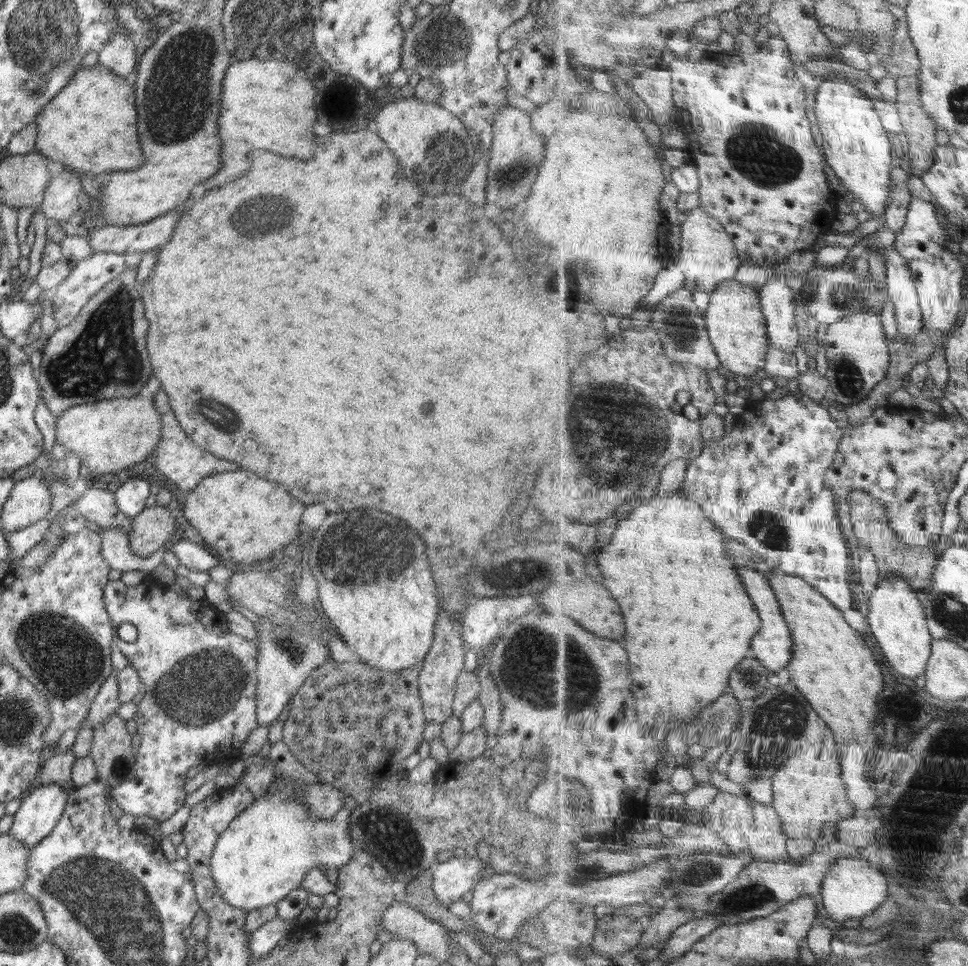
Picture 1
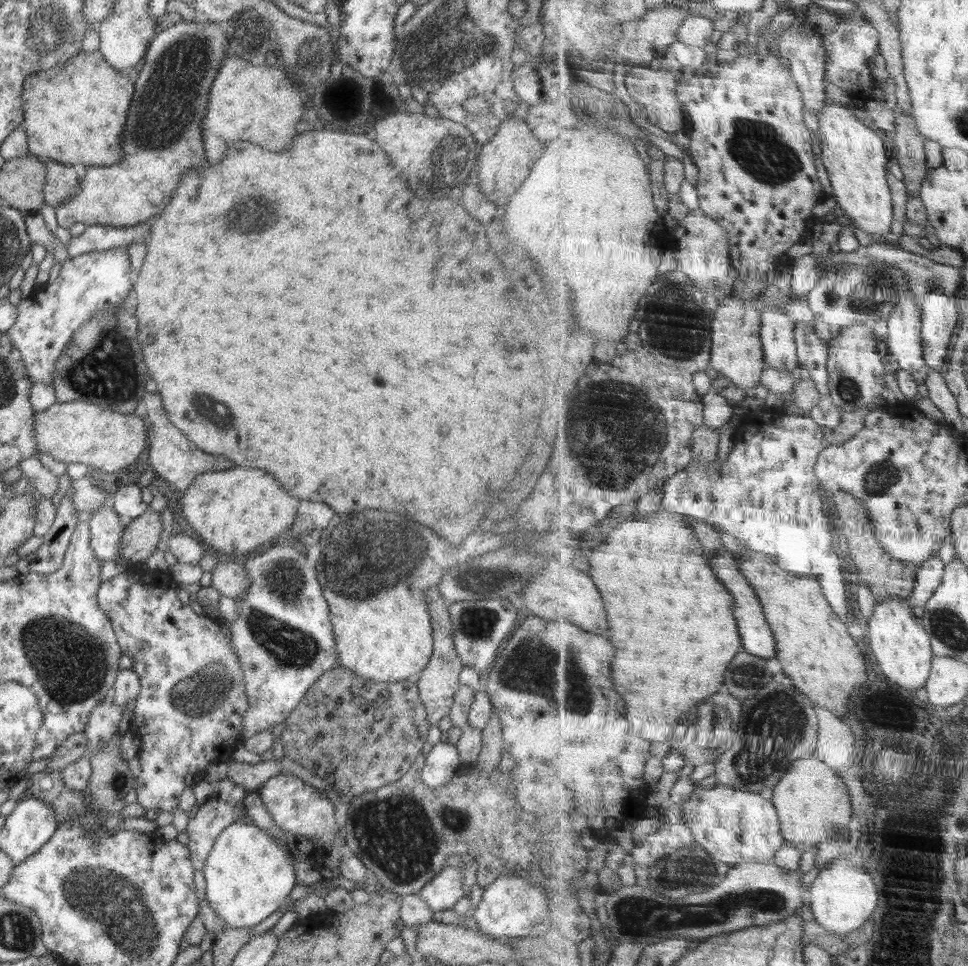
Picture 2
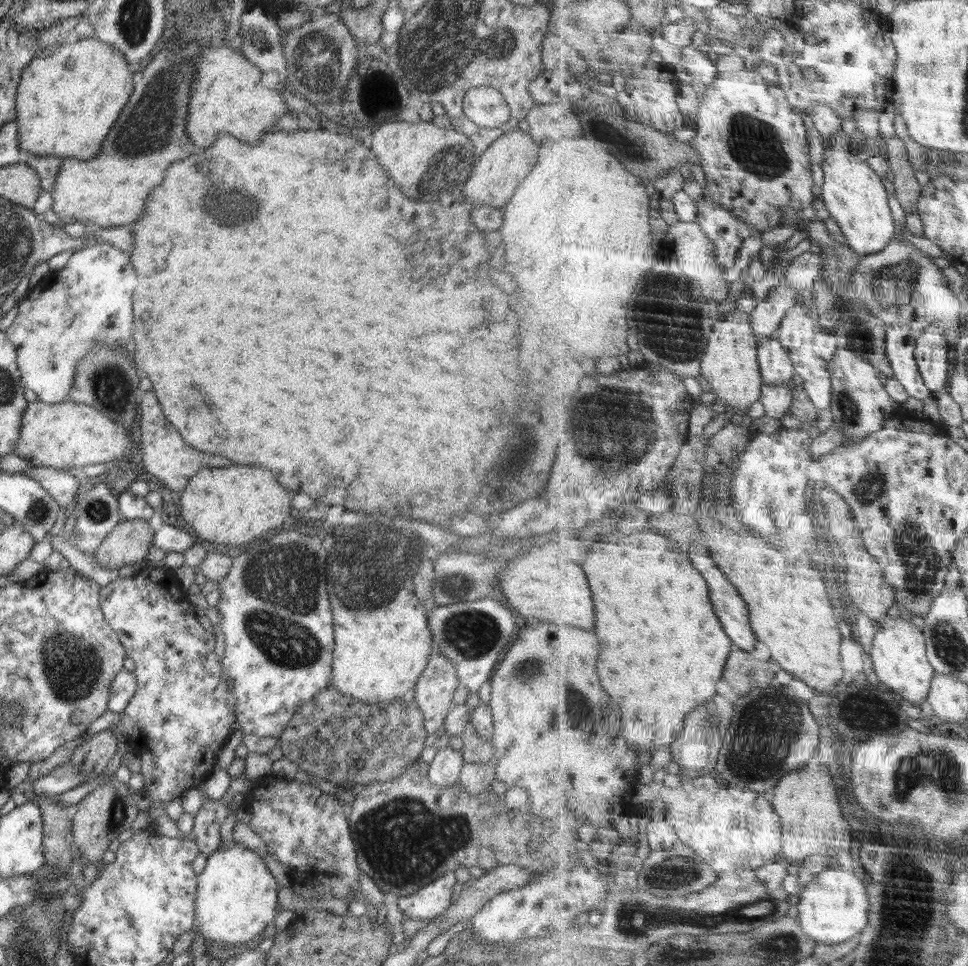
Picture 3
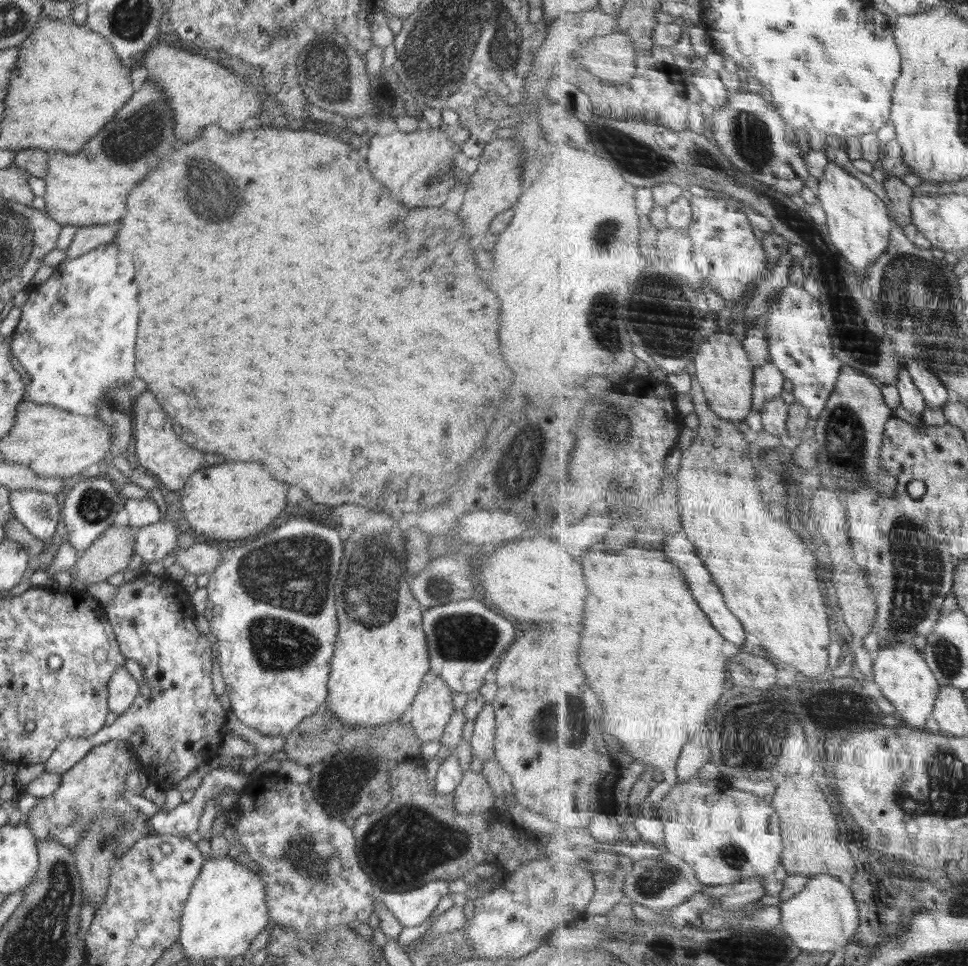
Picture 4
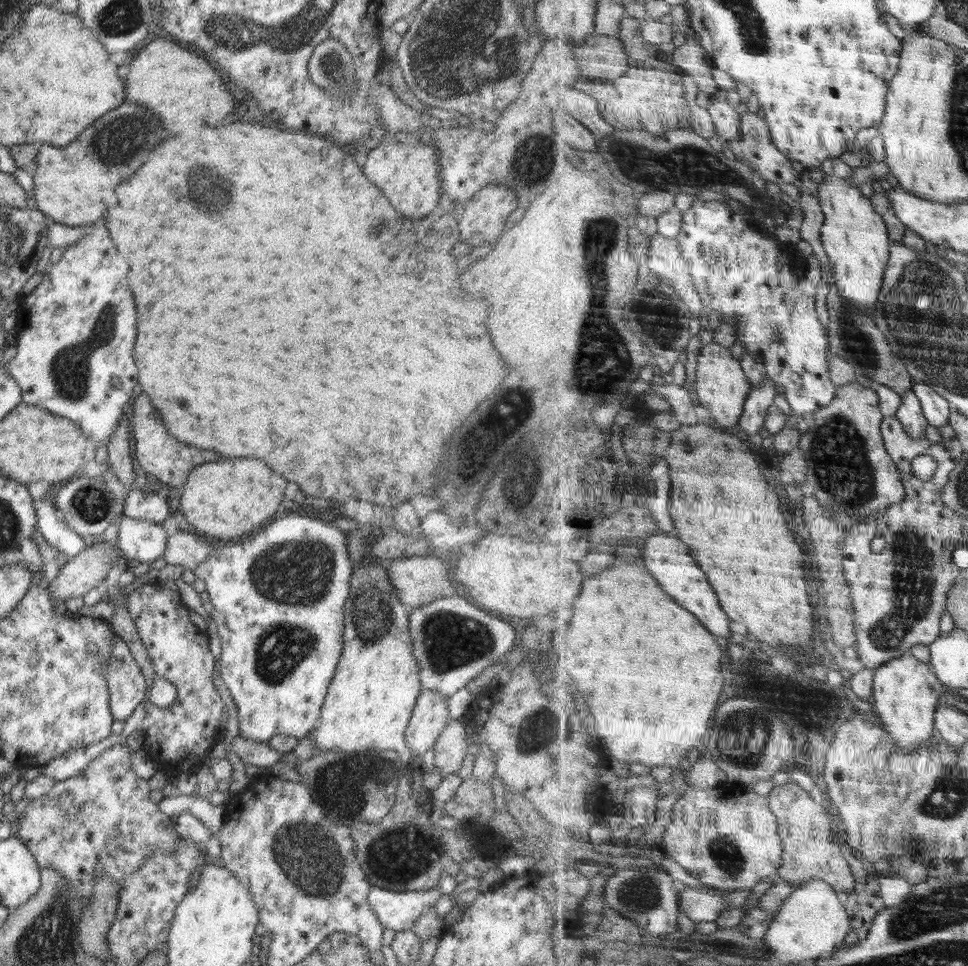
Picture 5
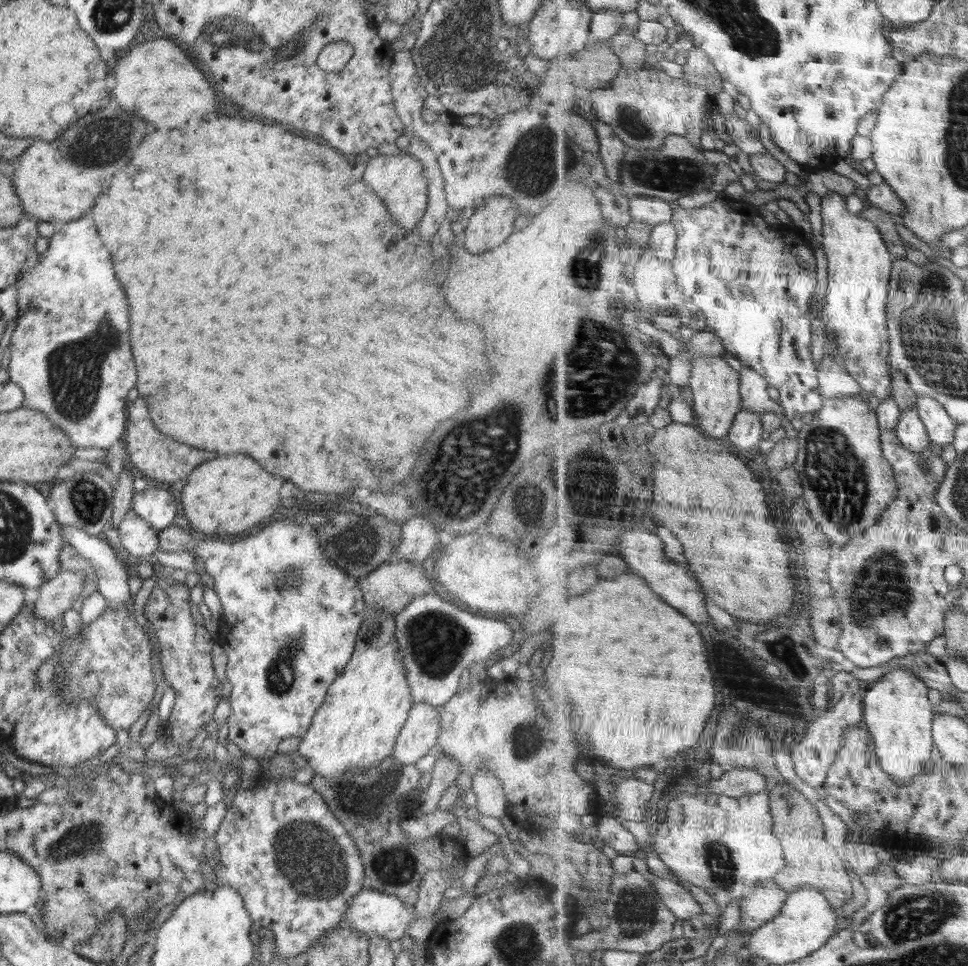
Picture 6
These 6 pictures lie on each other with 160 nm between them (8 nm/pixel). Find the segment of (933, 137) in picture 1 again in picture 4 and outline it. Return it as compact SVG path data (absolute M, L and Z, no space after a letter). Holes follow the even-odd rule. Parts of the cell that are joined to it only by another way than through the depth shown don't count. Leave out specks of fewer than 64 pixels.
M890 176L884 184L891 198L890 212L897 222L896 225L908 229L913 225L913 200L917 194L902 179L903 177Z

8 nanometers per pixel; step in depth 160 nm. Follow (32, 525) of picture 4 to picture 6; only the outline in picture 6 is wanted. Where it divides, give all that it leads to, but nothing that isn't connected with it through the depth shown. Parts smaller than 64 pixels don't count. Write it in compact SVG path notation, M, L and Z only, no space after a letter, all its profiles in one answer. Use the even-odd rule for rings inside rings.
M61 525L61 535L65 538L65 541L72 548L78 551L91 565L95 568L97 576L97 591L102 594L106 601L110 602L112 607L122 608L128 604L129 600L134 600L132 594L130 594L128 575L124 569L124 565L121 564L121 560L116 557L116 553L113 548L108 545L106 539L100 537L93 537L86 532L81 531L76 527L69 527Z

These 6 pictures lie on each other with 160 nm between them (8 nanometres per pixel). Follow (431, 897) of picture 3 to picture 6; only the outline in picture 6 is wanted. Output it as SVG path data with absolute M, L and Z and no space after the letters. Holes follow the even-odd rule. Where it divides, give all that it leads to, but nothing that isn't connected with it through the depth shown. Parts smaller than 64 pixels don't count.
M363 889L354 897L354 900L346 909L344 925L347 928L364 933L368 938L378 935L388 939L390 942L399 940L407 934L409 924L413 921L413 917L411 908L407 904L404 904L400 900L400 897L372 889Z

